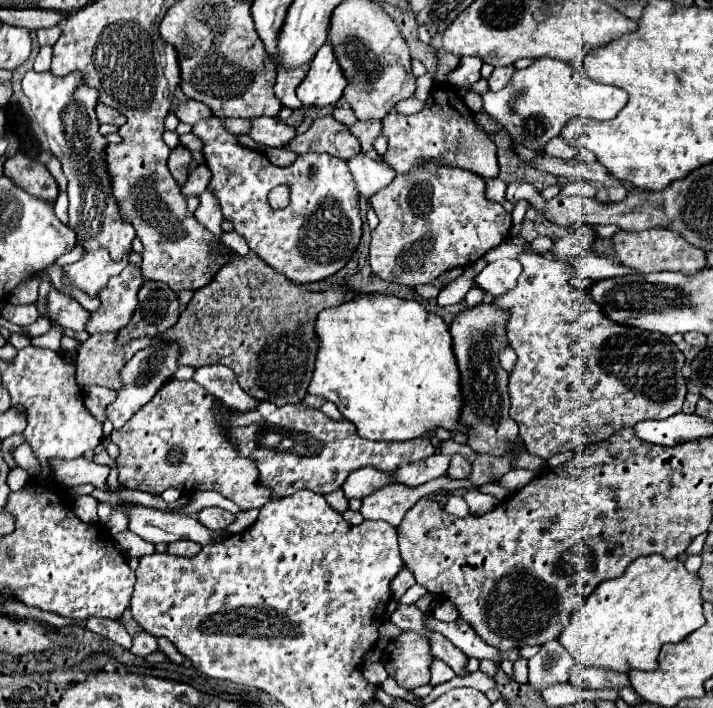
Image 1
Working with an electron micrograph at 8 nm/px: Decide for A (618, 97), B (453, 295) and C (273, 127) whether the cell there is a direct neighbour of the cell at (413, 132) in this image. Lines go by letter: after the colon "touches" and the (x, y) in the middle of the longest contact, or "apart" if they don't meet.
A: touches (493, 118)
B: apart
C: apart

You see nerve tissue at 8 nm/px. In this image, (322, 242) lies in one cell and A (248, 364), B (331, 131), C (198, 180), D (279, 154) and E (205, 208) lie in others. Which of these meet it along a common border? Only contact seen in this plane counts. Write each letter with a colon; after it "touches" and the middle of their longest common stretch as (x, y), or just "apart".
A: touches (274, 268)
B: touches (324, 152)
C: touches (210, 174)
D: touches (276, 164)
E: touches (218, 201)

